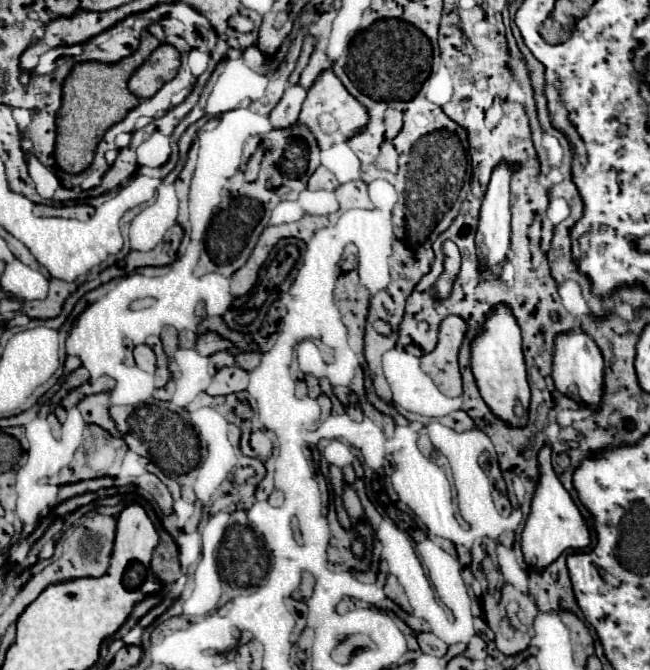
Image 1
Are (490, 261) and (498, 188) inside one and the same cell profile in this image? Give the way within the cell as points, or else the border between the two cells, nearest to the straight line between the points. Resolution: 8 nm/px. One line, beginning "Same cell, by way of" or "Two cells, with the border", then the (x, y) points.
Same cell, by way of (491, 225)

